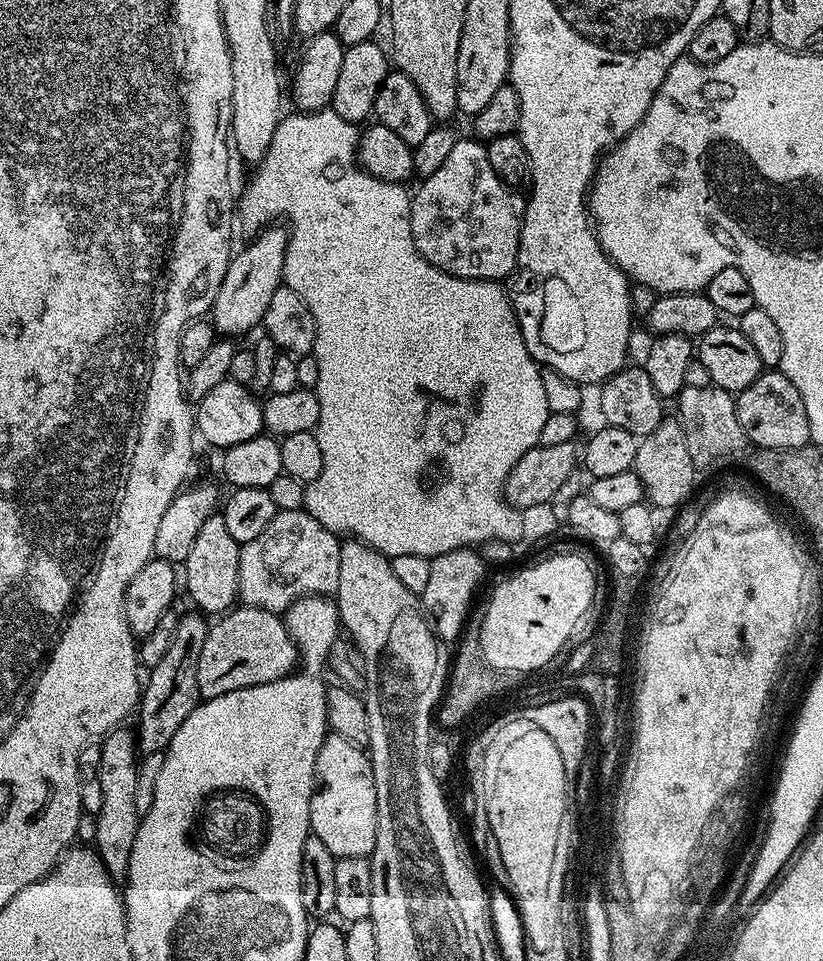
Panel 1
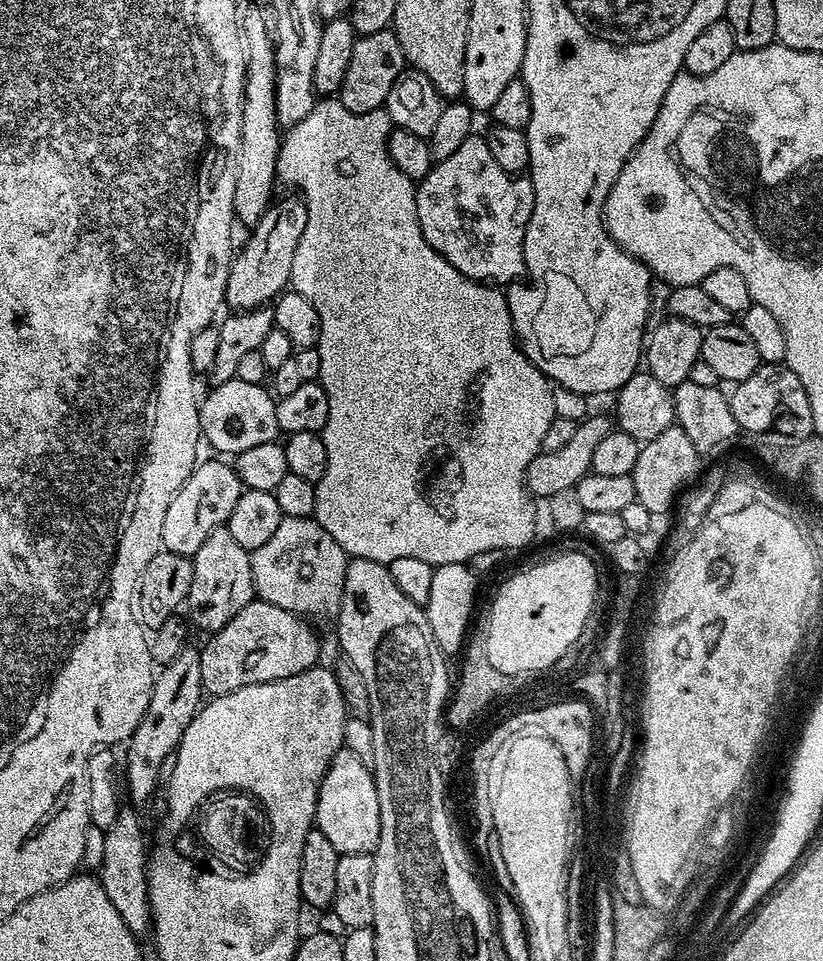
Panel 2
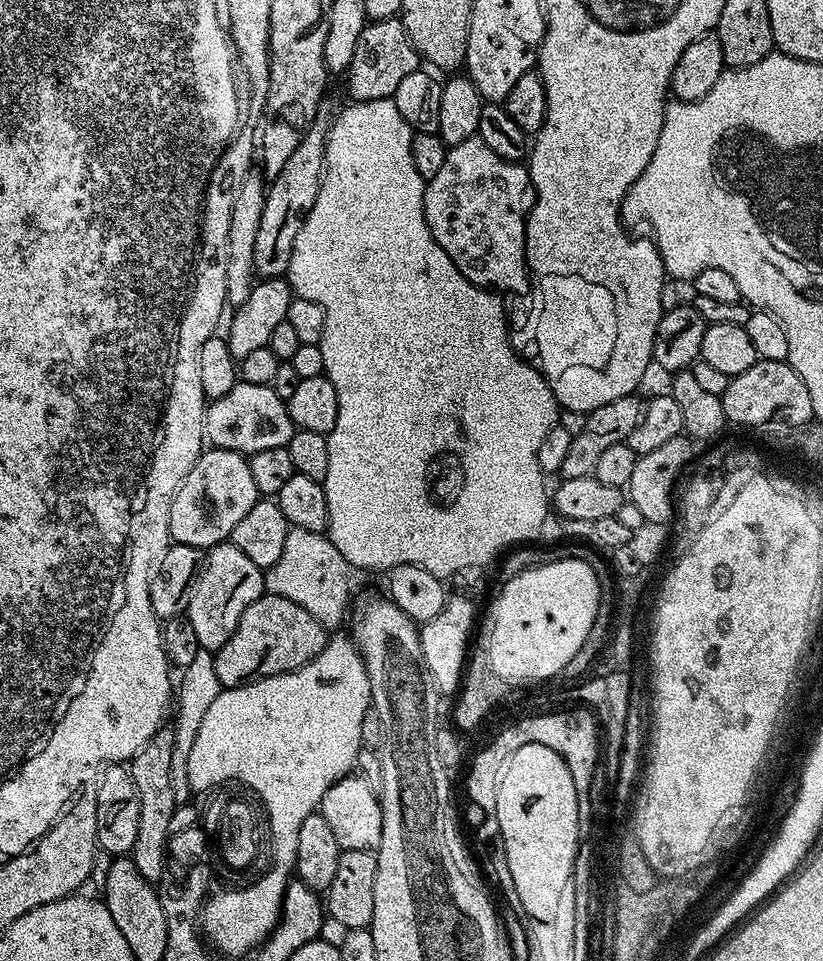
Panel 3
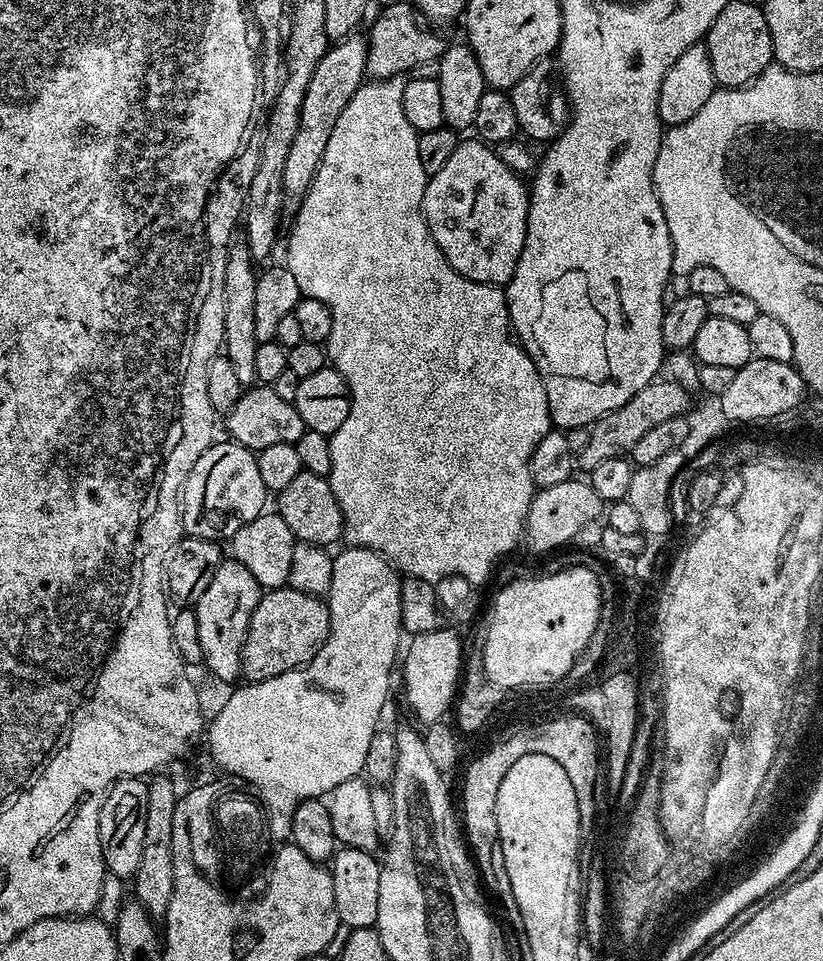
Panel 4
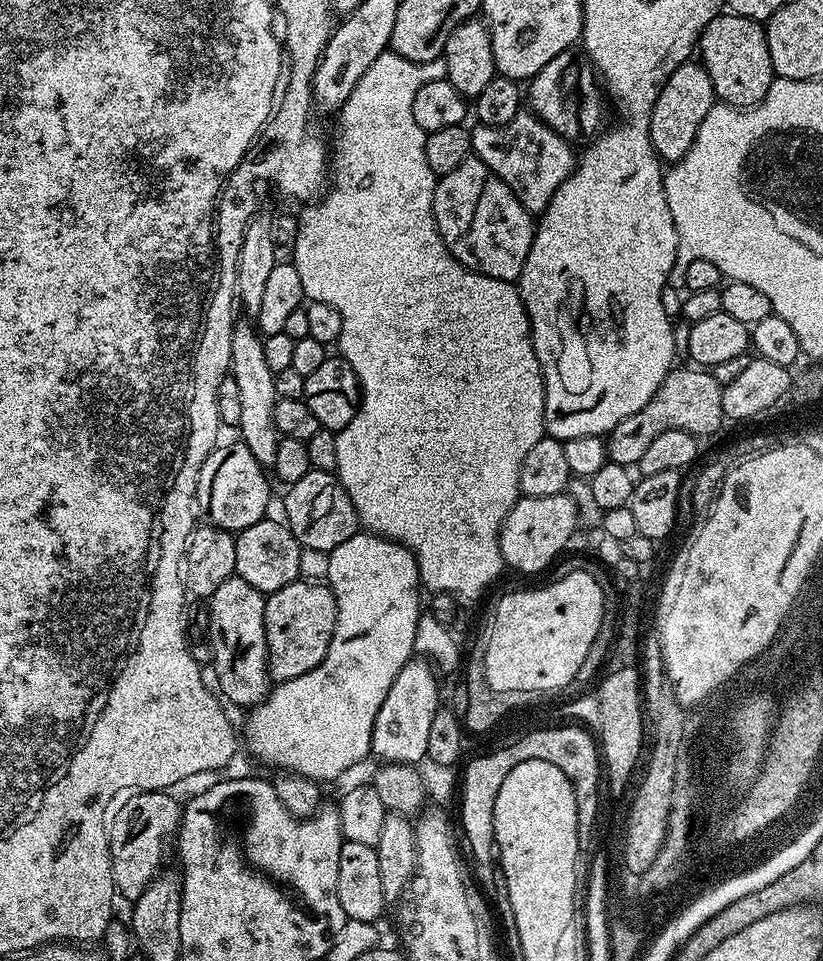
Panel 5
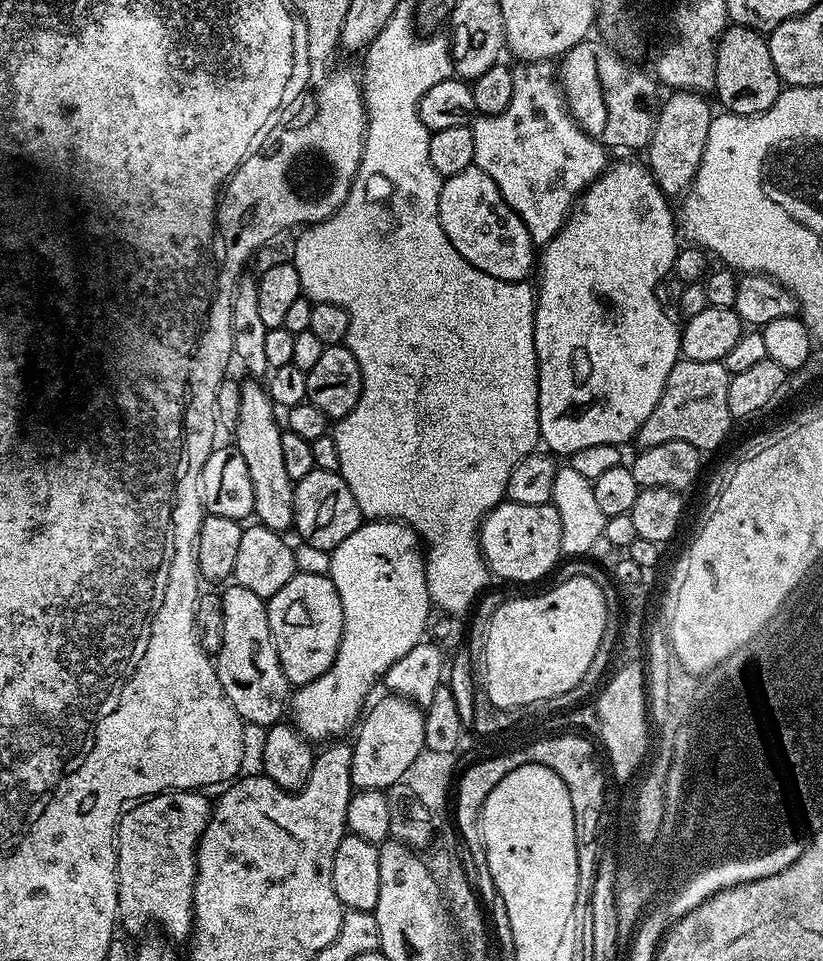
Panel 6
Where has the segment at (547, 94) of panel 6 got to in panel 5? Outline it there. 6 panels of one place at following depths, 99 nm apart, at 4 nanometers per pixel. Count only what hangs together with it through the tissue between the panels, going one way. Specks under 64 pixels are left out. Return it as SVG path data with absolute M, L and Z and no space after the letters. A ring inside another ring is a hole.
M522 110L514 118L510 118L510 122L506 122L506 126L486 126L477 123L475 127L471 129L472 152L475 159L490 166L490 170L494 170L494 174L498 174L498 178L502 178L502 182L506 182L506 186L510 186L514 198L518 198L518 202L522 202L525 210L533 214L544 212L554 190L558 190L560 183L571 174L577 163L577 153L575 151L572 153L573 145L554 130L550 130L550 126L546 126L530 110Z

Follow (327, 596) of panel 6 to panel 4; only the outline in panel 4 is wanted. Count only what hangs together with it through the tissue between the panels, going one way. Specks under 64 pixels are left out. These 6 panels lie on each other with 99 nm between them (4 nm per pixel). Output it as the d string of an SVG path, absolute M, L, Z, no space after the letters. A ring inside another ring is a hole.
M291 586L269 588L261 595L248 623L240 655L240 670L248 682L274 678L311 662L328 637L330 618L327 603Z

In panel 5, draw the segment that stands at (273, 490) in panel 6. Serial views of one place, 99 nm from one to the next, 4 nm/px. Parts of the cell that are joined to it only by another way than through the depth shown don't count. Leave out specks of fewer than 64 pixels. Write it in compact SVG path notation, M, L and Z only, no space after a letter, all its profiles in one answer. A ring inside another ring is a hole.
M237 319L230 334L230 375L238 382L238 402L242 405L242 418L238 425L239 439L254 454L259 464L272 466L278 454L278 433L274 426L274 406L277 402L275 378L262 350L264 341L255 323Z

